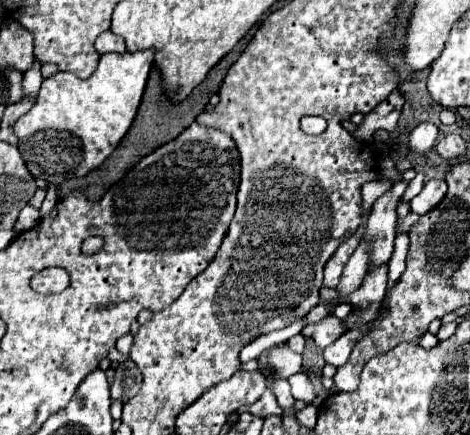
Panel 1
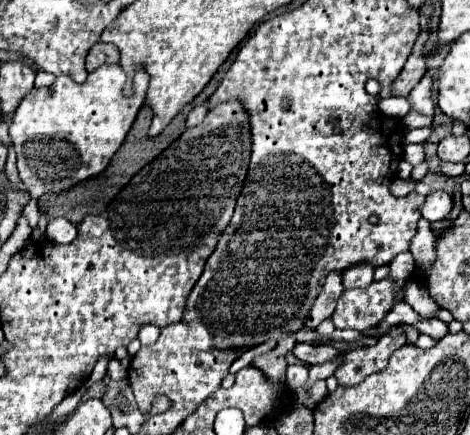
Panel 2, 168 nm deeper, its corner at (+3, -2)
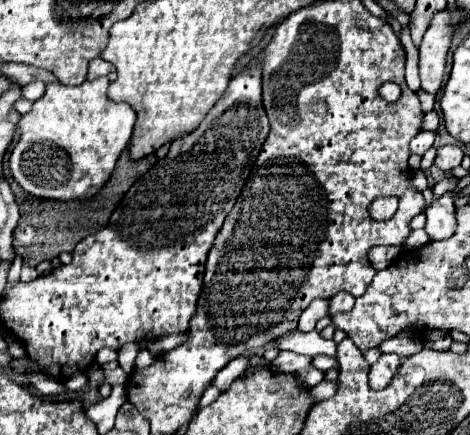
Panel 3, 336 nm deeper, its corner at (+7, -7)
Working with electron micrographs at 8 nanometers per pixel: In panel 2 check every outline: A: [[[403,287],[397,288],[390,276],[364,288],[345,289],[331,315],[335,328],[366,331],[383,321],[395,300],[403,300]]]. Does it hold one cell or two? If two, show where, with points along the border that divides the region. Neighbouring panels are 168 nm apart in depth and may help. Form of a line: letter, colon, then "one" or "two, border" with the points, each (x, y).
A: one

